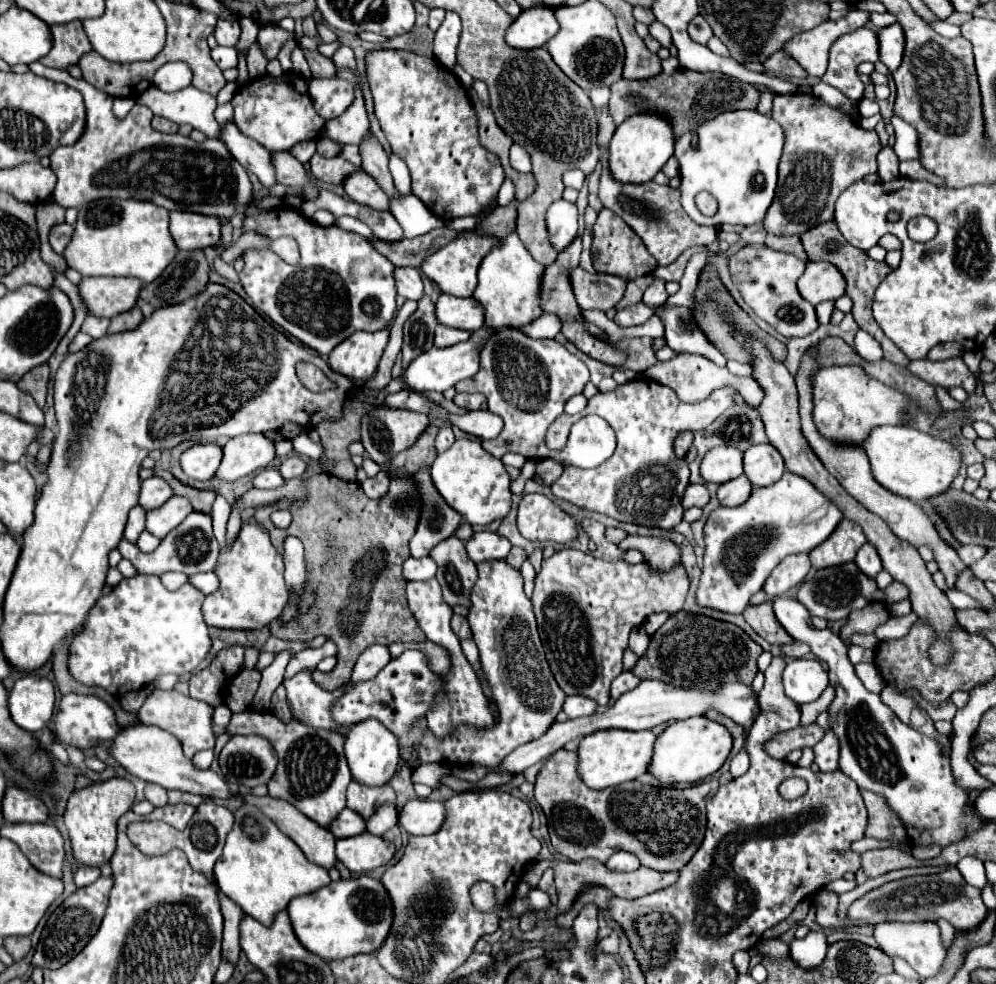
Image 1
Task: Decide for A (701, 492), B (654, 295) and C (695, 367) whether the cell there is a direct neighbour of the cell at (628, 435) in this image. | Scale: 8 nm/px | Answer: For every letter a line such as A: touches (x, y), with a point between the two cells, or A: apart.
A: touches (682, 496)
B: apart
C: touches (684, 400)

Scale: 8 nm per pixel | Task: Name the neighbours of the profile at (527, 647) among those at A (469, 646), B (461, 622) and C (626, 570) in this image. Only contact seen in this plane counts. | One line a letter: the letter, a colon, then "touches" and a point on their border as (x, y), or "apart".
A: touches (478, 654)
B: touches (469, 627)
C: touches (544, 650)

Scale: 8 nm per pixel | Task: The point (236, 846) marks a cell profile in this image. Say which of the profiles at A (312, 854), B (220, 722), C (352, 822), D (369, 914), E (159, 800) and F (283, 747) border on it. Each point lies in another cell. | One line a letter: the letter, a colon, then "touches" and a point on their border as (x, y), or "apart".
A: touches (286, 835)
B: apart
C: apart
D: touches (306, 895)
E: apart
F: apart

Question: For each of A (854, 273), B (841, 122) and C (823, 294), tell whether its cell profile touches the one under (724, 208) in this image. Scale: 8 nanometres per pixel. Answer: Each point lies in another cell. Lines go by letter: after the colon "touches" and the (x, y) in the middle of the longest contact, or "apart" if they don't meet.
A: apart
B: touches (778, 163)
C: apart

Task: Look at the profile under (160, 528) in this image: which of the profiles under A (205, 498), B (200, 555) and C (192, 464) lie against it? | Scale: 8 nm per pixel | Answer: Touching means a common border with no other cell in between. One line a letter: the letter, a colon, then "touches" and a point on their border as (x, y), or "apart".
A: touches (187, 498)
B: touches (179, 524)
C: apart

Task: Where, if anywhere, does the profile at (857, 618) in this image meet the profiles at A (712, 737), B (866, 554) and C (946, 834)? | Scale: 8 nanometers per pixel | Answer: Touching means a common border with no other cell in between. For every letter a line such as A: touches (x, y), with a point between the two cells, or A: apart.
A: apart
B: apart
C: touches (843, 640)

